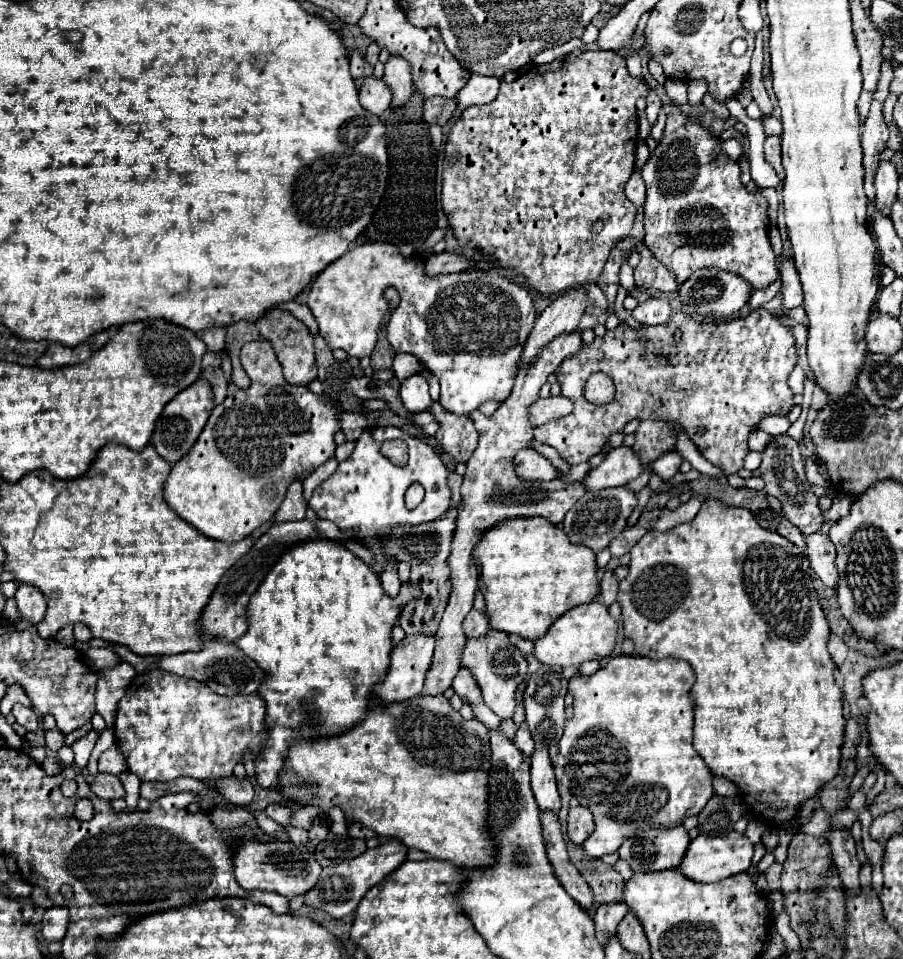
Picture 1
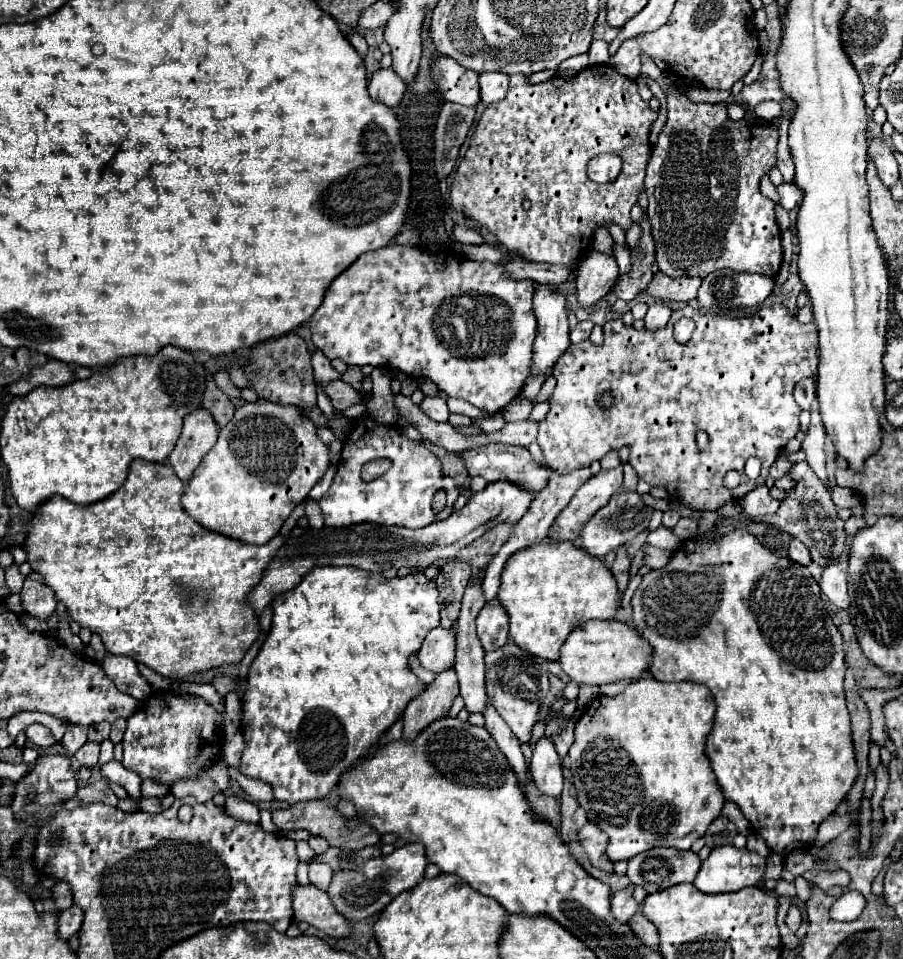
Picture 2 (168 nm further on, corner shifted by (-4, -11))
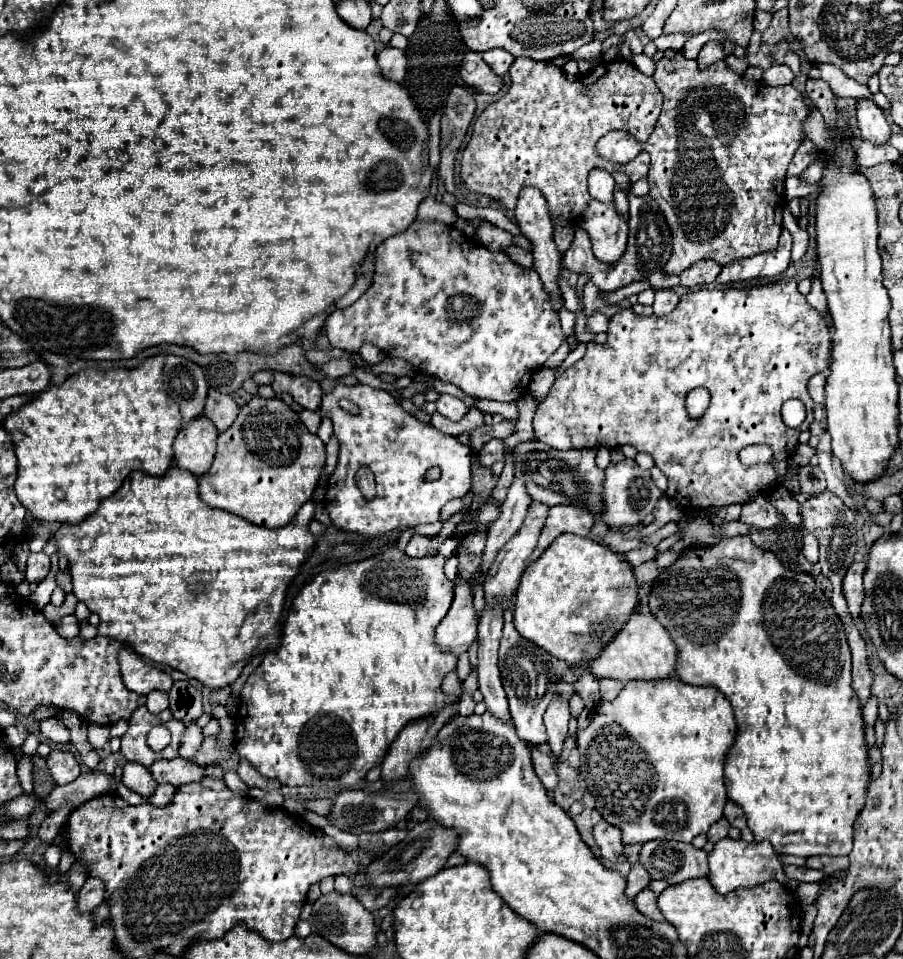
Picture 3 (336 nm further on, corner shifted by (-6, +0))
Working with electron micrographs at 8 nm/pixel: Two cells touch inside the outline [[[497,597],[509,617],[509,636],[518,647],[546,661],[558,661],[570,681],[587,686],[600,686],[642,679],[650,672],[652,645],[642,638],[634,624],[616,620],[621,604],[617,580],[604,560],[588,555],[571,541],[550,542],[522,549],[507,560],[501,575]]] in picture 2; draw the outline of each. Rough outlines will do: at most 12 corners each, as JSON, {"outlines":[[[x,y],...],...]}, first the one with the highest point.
{"outlines":[[[571,541],[507,560],[497,597],[518,647],[559,661],[617,580]],[[590,620],[568,635],[570,681],[642,679],[652,645],[634,624]]]}

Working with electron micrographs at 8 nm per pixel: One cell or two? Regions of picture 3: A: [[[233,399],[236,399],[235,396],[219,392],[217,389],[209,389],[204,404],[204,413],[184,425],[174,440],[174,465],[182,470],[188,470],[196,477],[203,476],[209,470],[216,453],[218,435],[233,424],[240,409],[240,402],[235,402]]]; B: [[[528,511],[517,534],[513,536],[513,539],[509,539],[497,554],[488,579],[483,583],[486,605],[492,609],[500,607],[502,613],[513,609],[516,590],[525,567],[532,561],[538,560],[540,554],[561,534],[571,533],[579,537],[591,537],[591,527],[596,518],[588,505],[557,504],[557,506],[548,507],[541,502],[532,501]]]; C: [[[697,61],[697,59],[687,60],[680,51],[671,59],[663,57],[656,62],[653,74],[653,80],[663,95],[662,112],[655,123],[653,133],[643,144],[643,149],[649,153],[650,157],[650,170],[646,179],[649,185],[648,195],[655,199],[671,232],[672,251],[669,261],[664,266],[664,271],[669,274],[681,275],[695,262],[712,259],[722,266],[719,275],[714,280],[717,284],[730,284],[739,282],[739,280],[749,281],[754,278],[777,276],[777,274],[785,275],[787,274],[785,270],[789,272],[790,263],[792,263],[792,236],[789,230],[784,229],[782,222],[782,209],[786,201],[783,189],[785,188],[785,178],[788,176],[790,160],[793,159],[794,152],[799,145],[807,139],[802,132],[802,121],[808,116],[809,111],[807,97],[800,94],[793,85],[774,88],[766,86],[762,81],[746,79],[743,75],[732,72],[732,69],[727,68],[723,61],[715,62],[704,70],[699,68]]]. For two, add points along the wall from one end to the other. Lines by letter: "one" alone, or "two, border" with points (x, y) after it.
A: two, border (203, 413), (212, 423), (220, 432)
B: two, border (549, 507), (538, 535), (536, 546), (529, 556), (531, 561)
C: two, border (783, 228), (774, 249), (748, 257), (733, 259), (722, 266)

